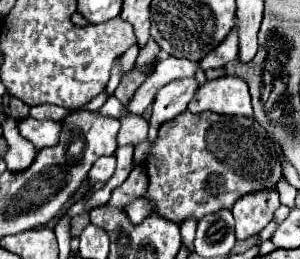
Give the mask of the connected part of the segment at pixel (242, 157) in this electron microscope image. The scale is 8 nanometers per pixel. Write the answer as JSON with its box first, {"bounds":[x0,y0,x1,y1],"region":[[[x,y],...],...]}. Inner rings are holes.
{"bounds":[126,110,282,224],"region":[[[184,110],[160,126],[158,140],[142,166],[150,178],[148,194],[128,204],[126,214],[134,224],[140,224],[152,210],[176,224],[186,218],[200,220],[204,214],[232,208],[242,194],[264,190],[264,186],[274,188],[282,176],[280,162],[282,152],[278,156],[276,142],[268,138],[268,132],[264,136],[262,126],[256,130],[254,118],[222,116],[216,112],[192,114]]]}

